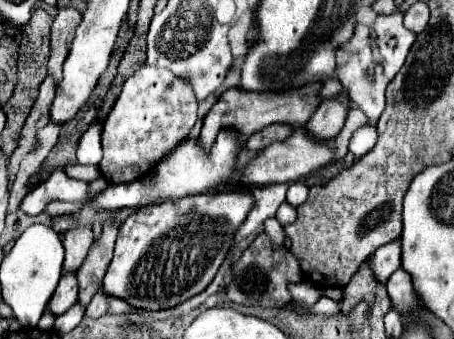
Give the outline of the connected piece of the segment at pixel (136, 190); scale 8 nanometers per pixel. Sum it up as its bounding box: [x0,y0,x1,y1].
[88,129,240,211]

